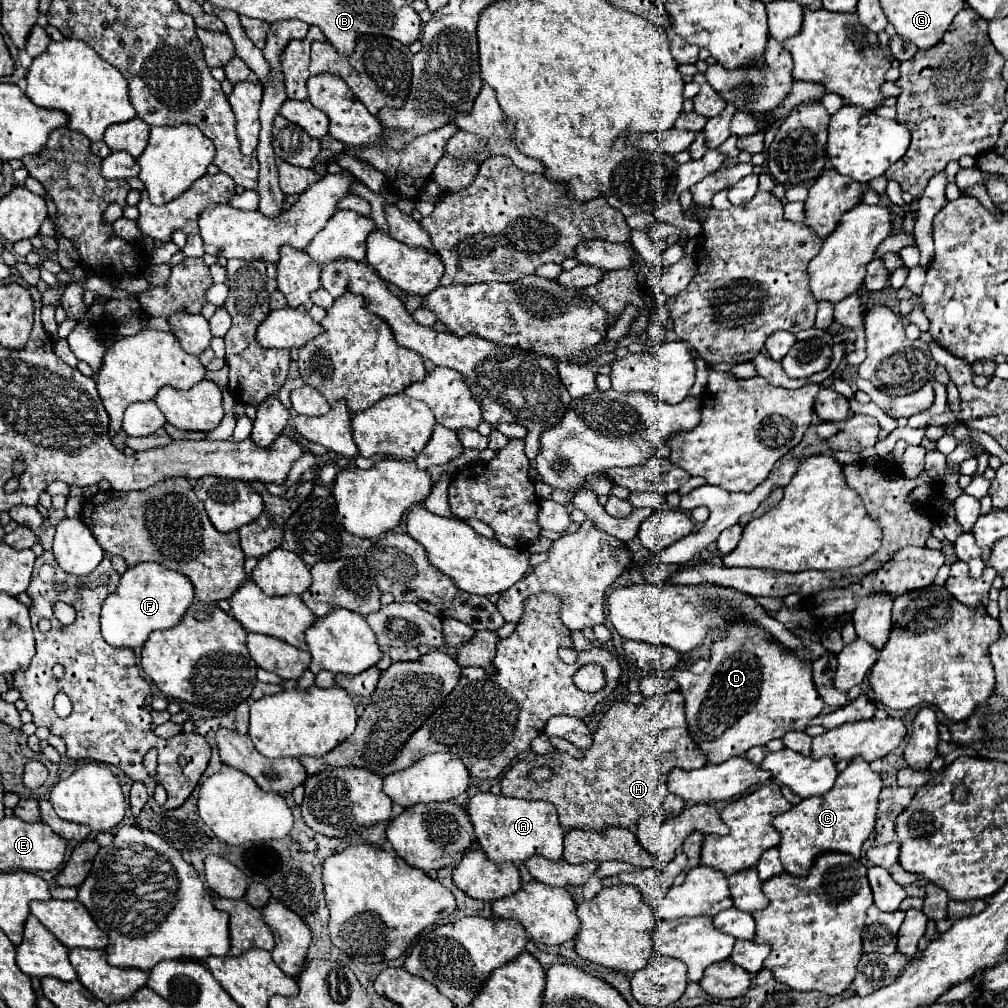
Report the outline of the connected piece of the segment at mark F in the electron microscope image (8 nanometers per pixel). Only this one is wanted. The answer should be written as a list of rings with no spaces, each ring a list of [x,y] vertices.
[[[138,562],[122,574],[116,592],[112,592],[102,604],[102,636],[114,648],[144,646],[150,632],[176,626],[186,608],[192,604],[192,600],[194,586],[186,576],[176,570],[168,570],[158,562]]]

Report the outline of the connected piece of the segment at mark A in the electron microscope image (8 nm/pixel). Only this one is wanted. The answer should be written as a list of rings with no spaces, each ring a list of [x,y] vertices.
[[[478,792],[468,802],[468,816],[482,852],[494,864],[522,863],[536,854],[548,860],[562,858],[564,834],[556,808],[552,808],[550,802],[546,804],[544,801],[516,800],[508,796],[496,796],[492,792]]]

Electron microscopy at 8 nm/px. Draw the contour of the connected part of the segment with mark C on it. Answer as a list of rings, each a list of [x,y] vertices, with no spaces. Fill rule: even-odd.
[[[854,758],[850,766],[838,774],[836,784],[830,792],[820,798],[806,798],[800,804],[792,806],[792,810],[788,810],[786,814],[774,818],[774,826],[782,836],[778,850],[786,872],[802,878],[812,868],[816,856],[826,852],[842,852],[858,860],[864,840],[874,832],[880,788],[880,774],[872,772],[870,764],[864,758]]]

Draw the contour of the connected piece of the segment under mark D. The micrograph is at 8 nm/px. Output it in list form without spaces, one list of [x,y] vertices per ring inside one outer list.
[[[738,620],[738,622],[734,622],[732,626],[728,626],[728,628],[724,630],[724,634],[718,636],[718,638],[712,642],[712,648],[710,648],[710,666],[708,666],[702,674],[692,674],[692,672],[688,672],[688,670],[672,670],[672,672],[668,672],[668,676],[672,676],[672,678],[680,684],[680,692],[682,692],[684,698],[686,698],[686,720],[688,720],[688,734],[690,734],[690,738],[700,746],[700,750],[708,756],[708,760],[710,760],[712,764],[722,764],[722,762],[726,762],[726,760],[732,758],[732,756],[744,756],[752,746],[762,746],[762,744],[766,744],[766,742],[770,742],[770,740],[774,740],[774,738],[782,738],[786,732],[806,730],[808,724],[810,724],[810,722],[822,712],[822,708],[824,708],[824,702],[822,702],[822,698],[818,698],[818,692],[816,692],[816,688],[814,688],[814,684],[812,684],[812,666],[810,666],[808,662],[802,662],[794,650],[786,650],[786,648],[778,646],[776,642],[768,640],[766,636],[762,636],[762,634],[760,634],[760,628],[746,628],[746,622],[744,622],[744,620]]]

